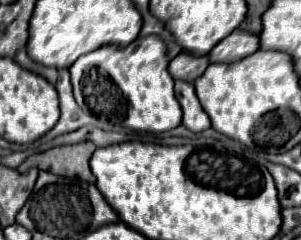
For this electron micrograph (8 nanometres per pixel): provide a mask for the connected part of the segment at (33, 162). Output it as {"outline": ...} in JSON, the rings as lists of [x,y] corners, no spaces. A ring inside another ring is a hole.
{"outline":[[[93,142],[57,146],[39,154],[31,154],[19,166],[19,172],[27,172],[29,168],[39,168],[39,170],[49,170],[63,178],[81,178],[85,182],[95,182],[95,176],[89,168],[89,158],[93,152],[95,152]]]}

